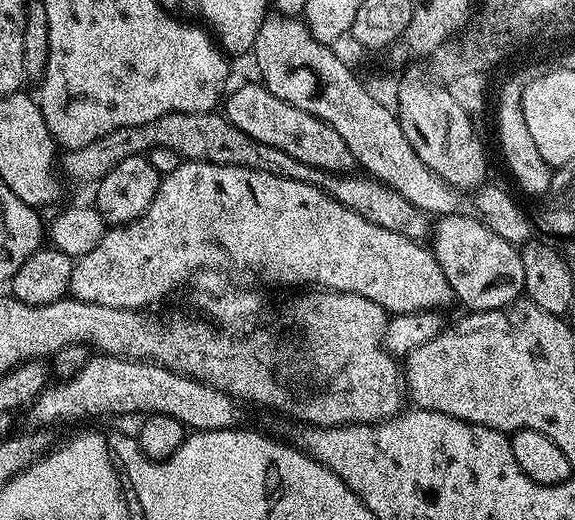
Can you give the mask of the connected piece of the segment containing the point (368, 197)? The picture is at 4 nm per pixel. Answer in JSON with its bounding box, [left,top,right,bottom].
[60,111,432,243]

